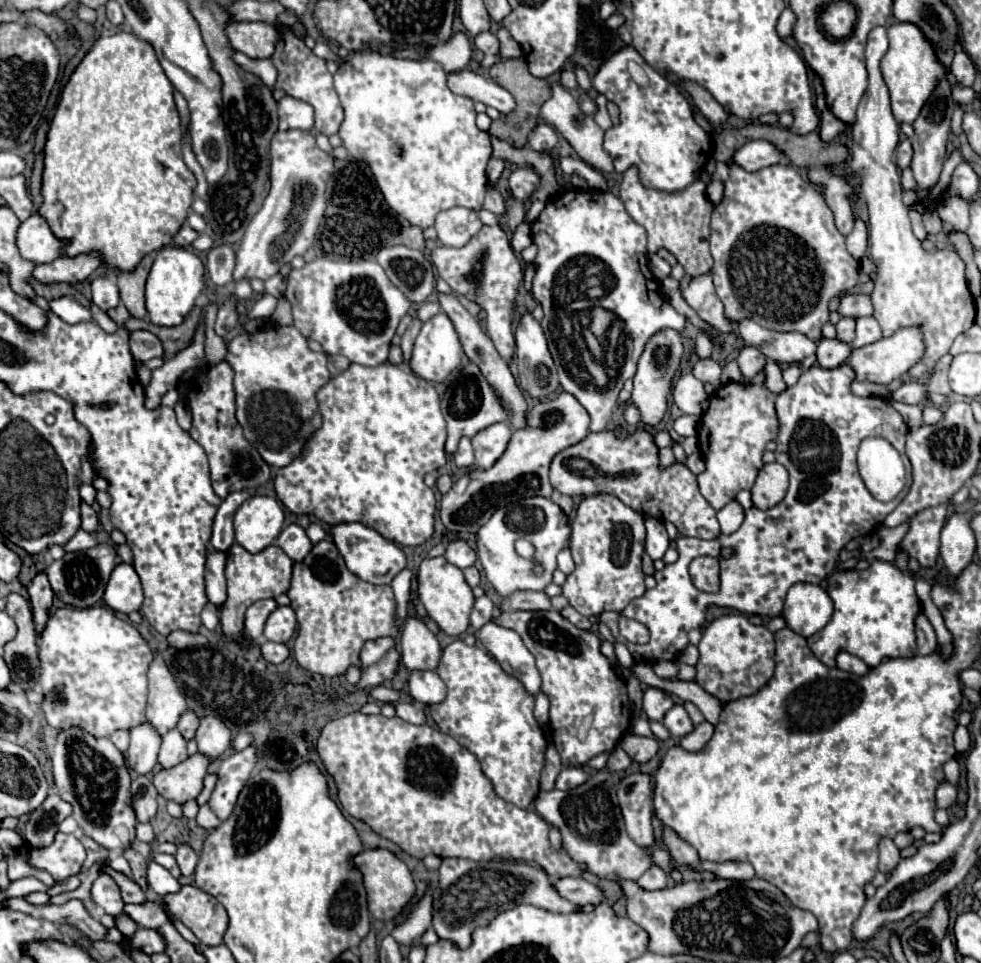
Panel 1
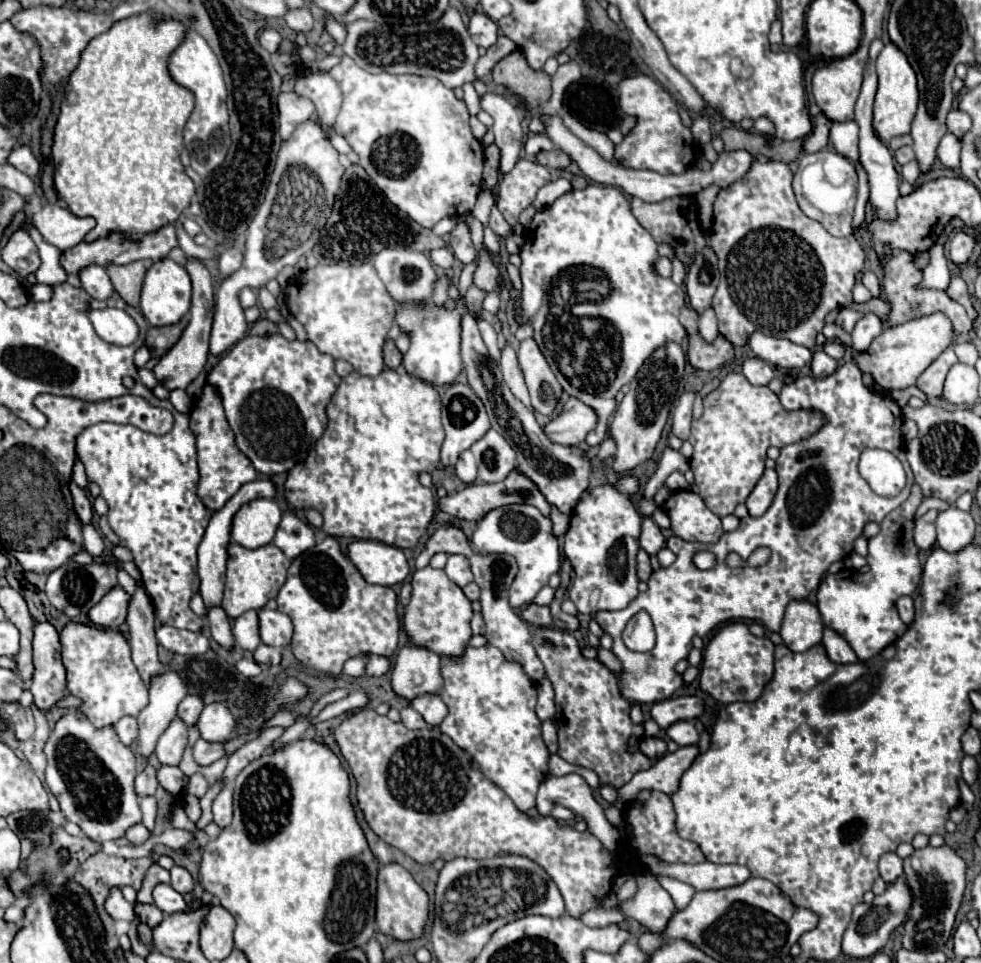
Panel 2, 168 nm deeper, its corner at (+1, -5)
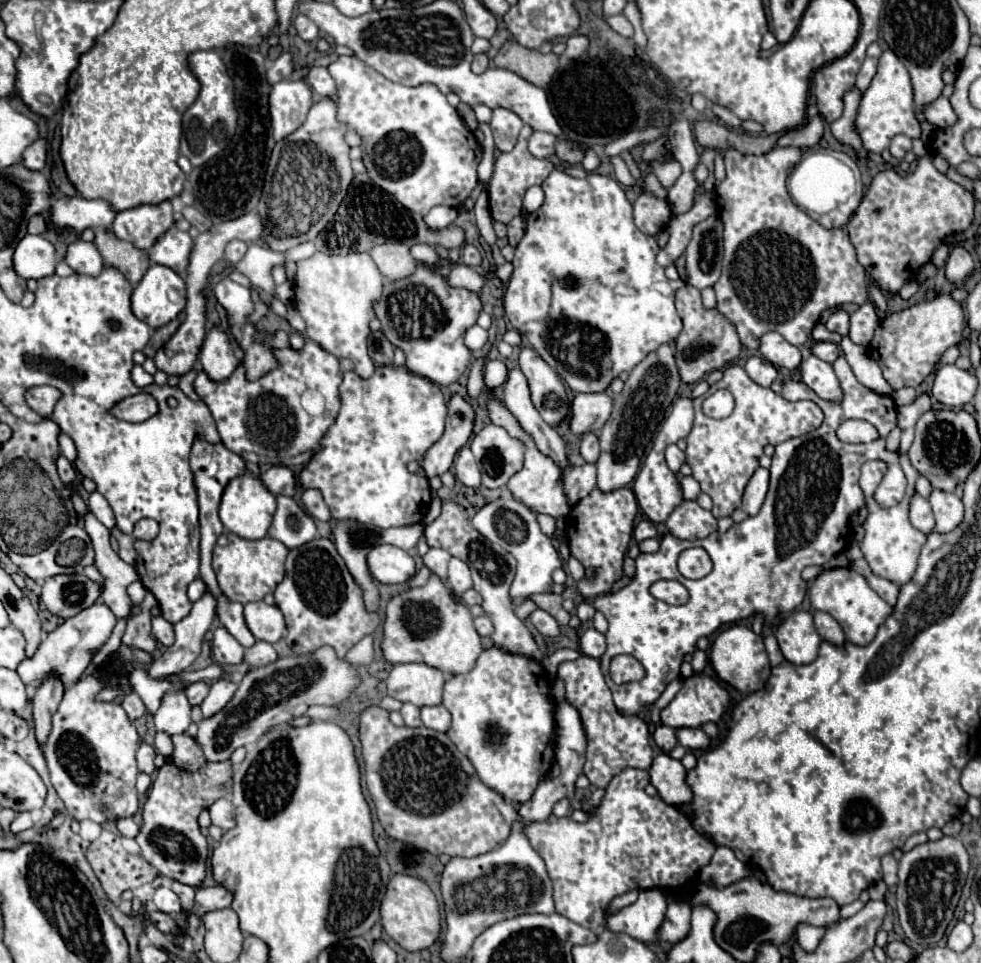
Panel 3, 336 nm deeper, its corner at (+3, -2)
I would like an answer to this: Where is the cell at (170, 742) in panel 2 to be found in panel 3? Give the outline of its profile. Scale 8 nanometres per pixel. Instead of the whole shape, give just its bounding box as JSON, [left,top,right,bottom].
[155,693,191,737]

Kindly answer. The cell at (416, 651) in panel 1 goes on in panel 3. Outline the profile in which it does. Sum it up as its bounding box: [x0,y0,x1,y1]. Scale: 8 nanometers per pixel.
[387,663,445,705]

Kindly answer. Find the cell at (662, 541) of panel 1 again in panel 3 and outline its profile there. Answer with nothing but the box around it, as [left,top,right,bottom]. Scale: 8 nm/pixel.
[633,521,657,543]

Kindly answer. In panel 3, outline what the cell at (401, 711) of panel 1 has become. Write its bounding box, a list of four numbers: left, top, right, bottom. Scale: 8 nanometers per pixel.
[401,703,423,727]

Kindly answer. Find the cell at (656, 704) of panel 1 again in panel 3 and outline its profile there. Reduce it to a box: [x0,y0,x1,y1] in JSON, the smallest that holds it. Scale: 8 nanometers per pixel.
[661,675,729,729]

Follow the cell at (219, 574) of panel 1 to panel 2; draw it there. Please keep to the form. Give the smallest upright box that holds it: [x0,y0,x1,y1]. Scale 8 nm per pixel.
[207,608,235,650]

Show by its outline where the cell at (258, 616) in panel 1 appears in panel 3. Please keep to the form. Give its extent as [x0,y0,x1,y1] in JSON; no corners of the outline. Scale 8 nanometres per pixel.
[217,597,255,647]

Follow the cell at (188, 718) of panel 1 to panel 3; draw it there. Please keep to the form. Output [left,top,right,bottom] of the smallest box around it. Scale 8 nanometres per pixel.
[185,681,209,707]

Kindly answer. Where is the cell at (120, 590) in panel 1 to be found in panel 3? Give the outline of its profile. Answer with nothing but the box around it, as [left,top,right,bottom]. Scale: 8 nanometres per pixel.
[17,601,117,687]

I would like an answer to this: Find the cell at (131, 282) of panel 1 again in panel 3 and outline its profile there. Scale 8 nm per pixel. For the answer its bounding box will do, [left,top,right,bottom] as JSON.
[95,229,151,287]

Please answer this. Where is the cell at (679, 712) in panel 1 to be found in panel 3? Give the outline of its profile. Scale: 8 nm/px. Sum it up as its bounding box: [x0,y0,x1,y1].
[675,727,711,751]

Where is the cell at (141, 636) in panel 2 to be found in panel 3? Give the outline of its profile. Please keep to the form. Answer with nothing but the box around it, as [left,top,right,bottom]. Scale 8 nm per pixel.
[85,513,139,619]

